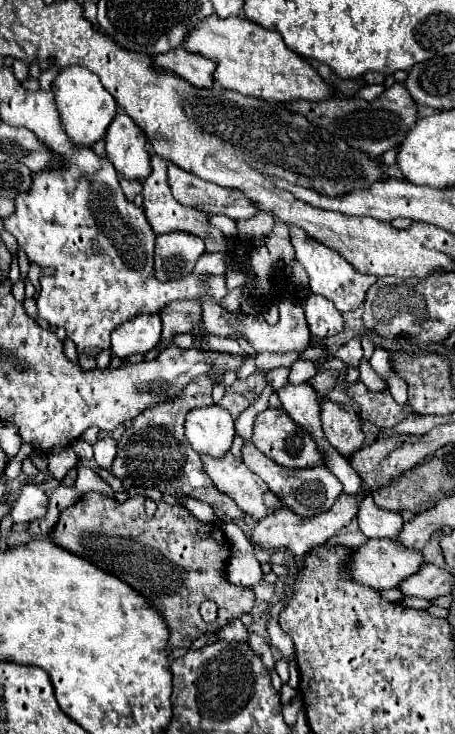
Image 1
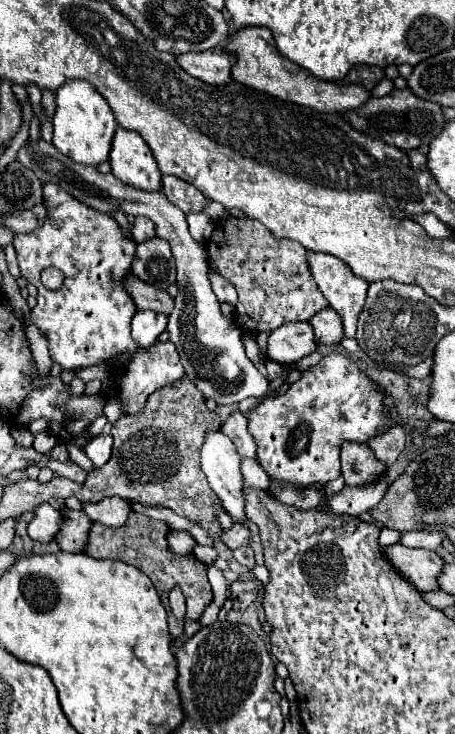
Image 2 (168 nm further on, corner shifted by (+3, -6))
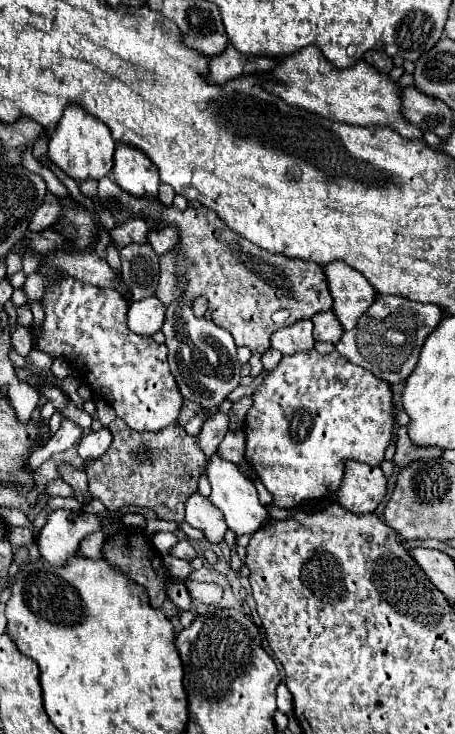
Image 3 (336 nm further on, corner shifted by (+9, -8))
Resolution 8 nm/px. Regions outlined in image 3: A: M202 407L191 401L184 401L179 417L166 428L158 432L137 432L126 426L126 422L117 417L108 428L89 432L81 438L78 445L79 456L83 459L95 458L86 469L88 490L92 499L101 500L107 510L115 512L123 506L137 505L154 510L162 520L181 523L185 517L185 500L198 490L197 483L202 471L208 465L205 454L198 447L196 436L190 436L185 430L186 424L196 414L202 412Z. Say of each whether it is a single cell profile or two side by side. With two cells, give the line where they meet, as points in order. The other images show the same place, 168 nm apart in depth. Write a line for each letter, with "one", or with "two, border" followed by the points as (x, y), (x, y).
A: two, border (109, 427), (112, 439), (108, 448), (96, 459)

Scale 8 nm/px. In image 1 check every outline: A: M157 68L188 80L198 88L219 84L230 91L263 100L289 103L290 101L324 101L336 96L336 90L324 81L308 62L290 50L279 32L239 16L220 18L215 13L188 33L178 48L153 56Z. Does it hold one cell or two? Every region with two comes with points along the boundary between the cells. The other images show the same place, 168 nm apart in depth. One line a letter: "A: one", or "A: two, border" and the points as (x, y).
A: two, border (181, 45), (214, 61), (216, 66), (213, 79), (216, 83)

